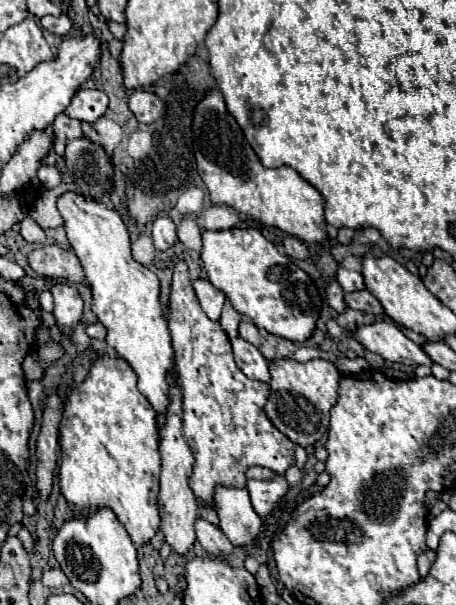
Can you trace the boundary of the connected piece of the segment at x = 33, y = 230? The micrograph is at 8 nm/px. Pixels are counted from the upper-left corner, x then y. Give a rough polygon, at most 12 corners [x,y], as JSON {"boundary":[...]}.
{"boundary":[[31,217],[21,221],[27,243],[45,243],[45,231]]}

